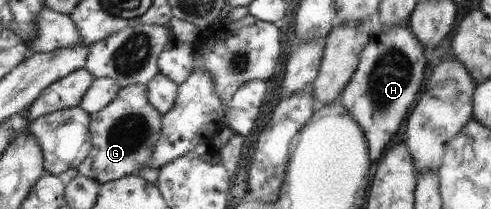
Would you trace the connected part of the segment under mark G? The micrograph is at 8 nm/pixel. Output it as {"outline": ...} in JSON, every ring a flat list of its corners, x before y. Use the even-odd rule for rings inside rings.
{"outline":[[148,85,125,87,112,105,108,105,103,112,92,115,90,127,94,147,88,161,84,161,79,170,82,174,100,181,102,185,137,174,144,165,152,161,156,153,164,131,163,119,164,114,150,101]]}

